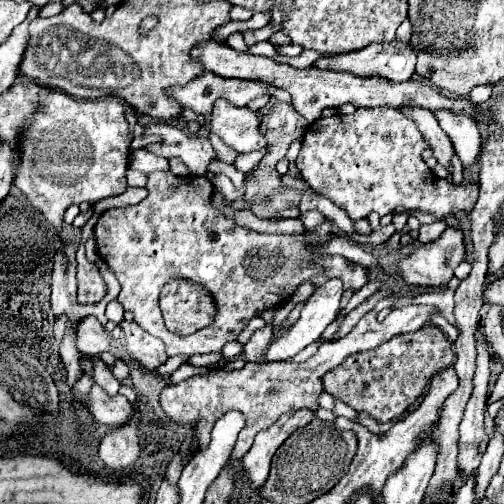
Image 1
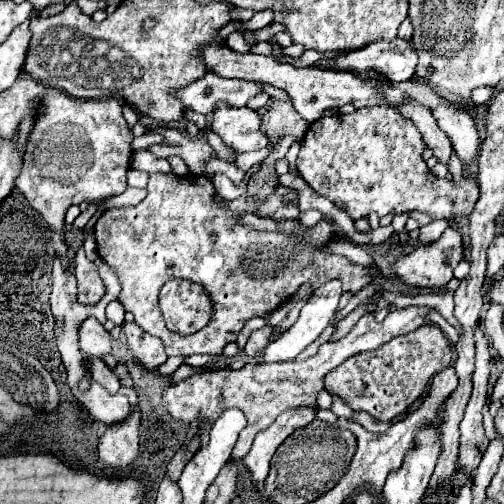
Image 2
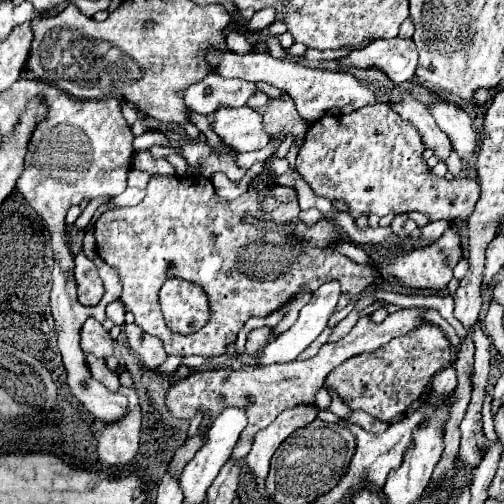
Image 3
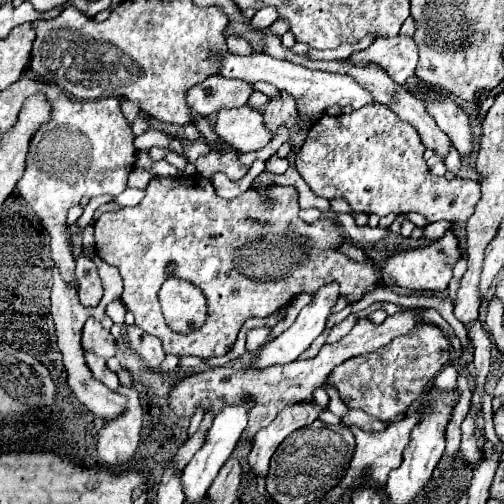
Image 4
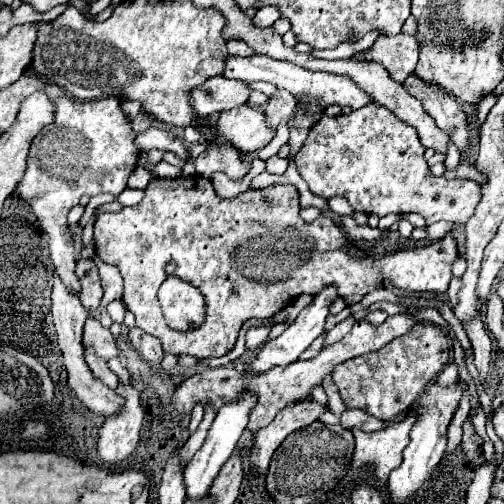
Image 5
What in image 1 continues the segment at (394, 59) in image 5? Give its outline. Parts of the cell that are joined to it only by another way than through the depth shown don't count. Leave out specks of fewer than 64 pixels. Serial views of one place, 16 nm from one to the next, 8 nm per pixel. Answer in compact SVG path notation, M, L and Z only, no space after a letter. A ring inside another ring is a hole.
M392 40L392 44L372 44L360 52L316 60L310 68L350 72L356 76L380 76L396 82L408 80L416 66L416 54L410 44Z

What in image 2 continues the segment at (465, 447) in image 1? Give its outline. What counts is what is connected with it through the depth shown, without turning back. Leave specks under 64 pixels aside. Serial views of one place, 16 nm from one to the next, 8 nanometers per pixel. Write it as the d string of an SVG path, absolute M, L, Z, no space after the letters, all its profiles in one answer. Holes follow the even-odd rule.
M480 326L474 332L476 338L476 372L474 372L474 392L468 402L464 420L460 422L460 454L458 464L466 474L472 474L476 466L482 460L482 454L488 446L488 436L484 434L482 424L482 410L486 404L486 386L488 386L488 364L490 364L490 352L488 352L488 340L482 334Z

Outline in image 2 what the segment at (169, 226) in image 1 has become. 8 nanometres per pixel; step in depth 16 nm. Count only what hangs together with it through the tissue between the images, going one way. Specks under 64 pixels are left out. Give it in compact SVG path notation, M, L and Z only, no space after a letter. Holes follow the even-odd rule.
M154 172L148 178L146 190L148 190L148 196L140 204L128 206L128 208L106 210L94 226L94 238L96 238L96 246L98 246L96 250L98 250L100 258L116 272L116 276L122 284L122 292L118 296L118 302L134 314L134 322L142 330L146 330L148 334L152 334L164 342L168 356L222 354L222 348L228 342L234 342L238 338L238 332L244 328L244 324L250 318L264 316L266 312L276 310L286 300L290 300L296 294L296 290L306 282L312 288L320 288L326 280L338 278L338 280L342 280L342 290L344 292L350 290L352 294L360 292L370 282L370 268L358 266L344 256L336 256L336 254L328 254L328 252L322 254L320 246L324 246L332 236L336 236L334 224L330 220L322 220L318 226L314 226L310 230L302 226L302 230L294 236L256 232L256 230L252 230L248 226L240 226L236 222L236 214L240 214L244 210L254 212L254 200L240 196L224 206L218 206L214 202L214 196L216 196L214 186L206 176L192 176L190 174L184 178L178 178L174 174ZM286 268L288 268L288 280L276 280L278 270L286 270ZM172 278L184 278L184 280L192 280L196 284L202 284L214 304L212 322L206 328L202 328L200 332L194 332L194 336L174 334L164 324L164 318L162 318L162 312L158 306L158 294L160 294L160 288Z

